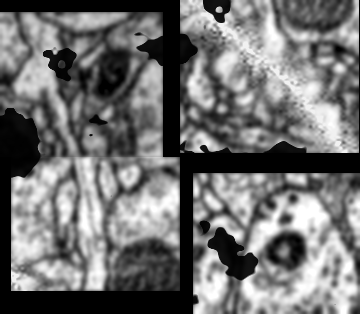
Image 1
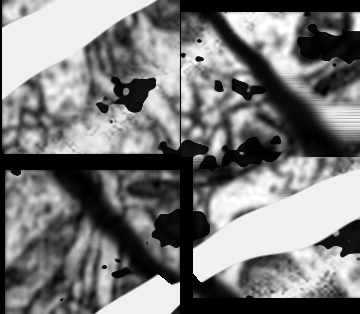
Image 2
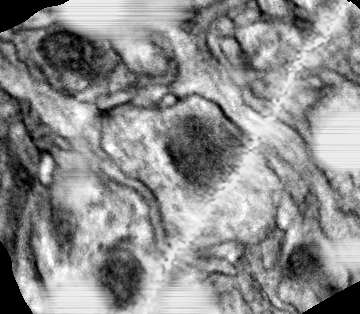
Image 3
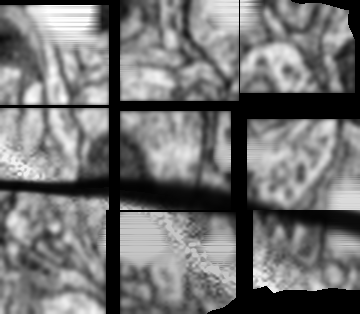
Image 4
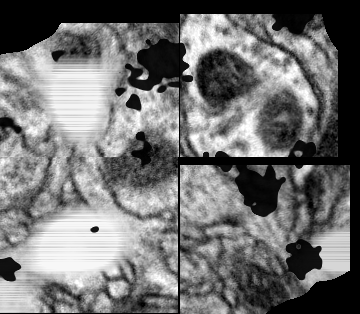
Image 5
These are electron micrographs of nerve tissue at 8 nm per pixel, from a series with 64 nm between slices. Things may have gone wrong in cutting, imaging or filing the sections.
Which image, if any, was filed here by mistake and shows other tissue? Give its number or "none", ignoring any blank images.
none

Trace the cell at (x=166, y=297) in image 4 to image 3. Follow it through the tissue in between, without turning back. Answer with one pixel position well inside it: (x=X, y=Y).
(x=141, y=57)

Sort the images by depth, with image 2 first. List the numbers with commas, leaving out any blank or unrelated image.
2, 5, 3, 1, 4

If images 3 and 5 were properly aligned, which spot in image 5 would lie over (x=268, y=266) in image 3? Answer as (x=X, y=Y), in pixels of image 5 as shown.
(x=112, y=38)

